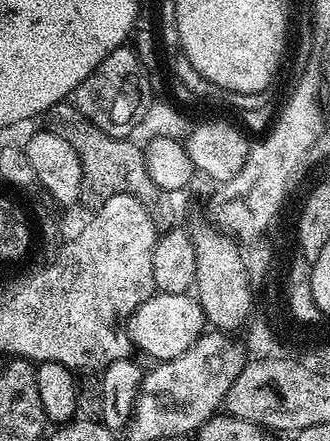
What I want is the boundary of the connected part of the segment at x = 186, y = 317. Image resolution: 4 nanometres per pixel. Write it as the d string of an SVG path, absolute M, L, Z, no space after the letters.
M157 292L154 295L148 296L147 299L131 313L127 321L129 340L133 344L134 349L136 349L138 353L141 351L143 355L150 356L150 361L153 362L179 358L185 350L195 343L198 336L206 331L206 328L207 321L201 309L201 305L189 294Z

